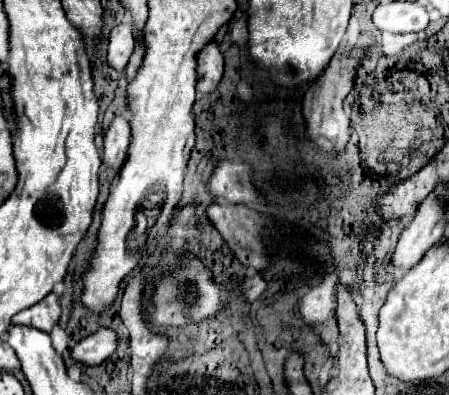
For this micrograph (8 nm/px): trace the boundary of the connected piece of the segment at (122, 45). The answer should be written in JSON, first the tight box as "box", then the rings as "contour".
{"box":[107,23,133,71],"contour":[[[119,23],[117,27],[113,27],[111,35],[109,35],[109,55],[107,61],[111,67],[115,67],[117,71],[123,71],[129,63],[129,57],[133,53],[133,27],[131,23]]]}

